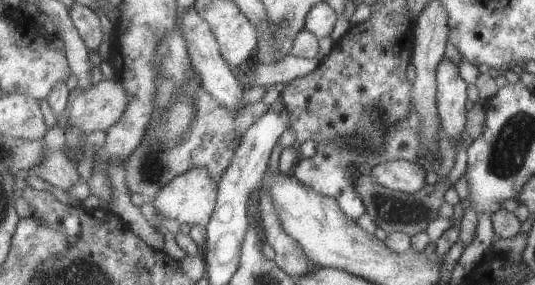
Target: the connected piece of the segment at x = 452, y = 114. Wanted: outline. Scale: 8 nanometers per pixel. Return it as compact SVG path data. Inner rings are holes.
M443 58L437 68L437 105L446 136L454 143L460 134L466 135L468 82L460 76L458 64Z

